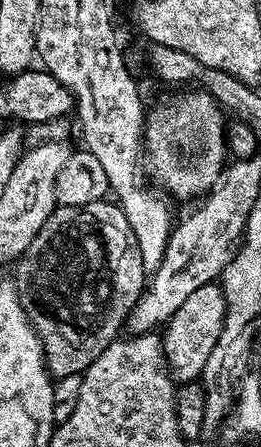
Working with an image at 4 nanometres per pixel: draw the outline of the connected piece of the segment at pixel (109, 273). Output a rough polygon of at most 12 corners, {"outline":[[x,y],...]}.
{"outline":[[121,205],[60,206],[16,261],[54,378],[80,377],[147,287]]}

